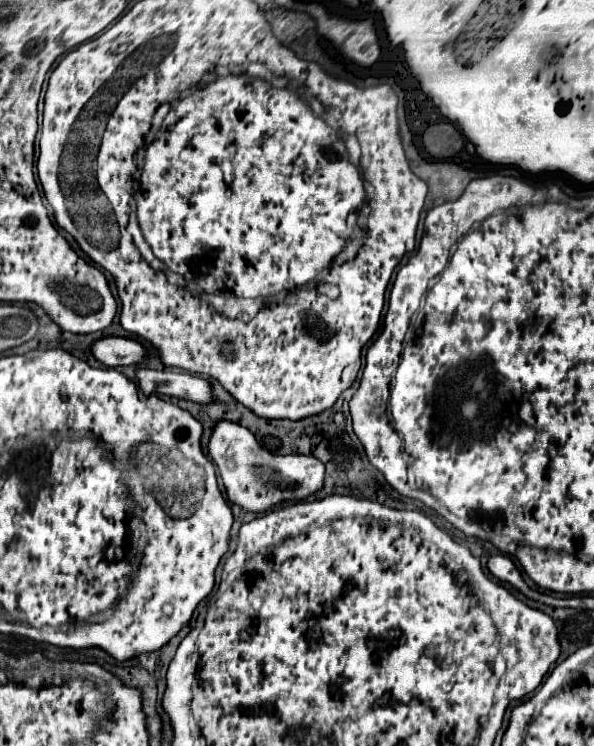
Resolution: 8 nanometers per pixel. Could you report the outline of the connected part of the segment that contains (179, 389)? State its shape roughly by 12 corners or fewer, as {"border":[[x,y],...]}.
{"border":[[139,367],[135,381],[143,393],[211,401],[211,387],[187,371]]}

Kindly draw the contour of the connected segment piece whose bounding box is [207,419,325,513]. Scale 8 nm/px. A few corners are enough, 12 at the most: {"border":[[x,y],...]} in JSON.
{"border":[[217,421],[209,457],[249,513],[305,501],[325,465],[273,455],[239,423]]}

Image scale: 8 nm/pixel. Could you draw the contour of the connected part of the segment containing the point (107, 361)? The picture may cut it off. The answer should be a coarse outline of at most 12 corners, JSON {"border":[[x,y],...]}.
{"border":[[101,337],[93,357],[109,367],[135,365],[145,357],[139,341]]}

